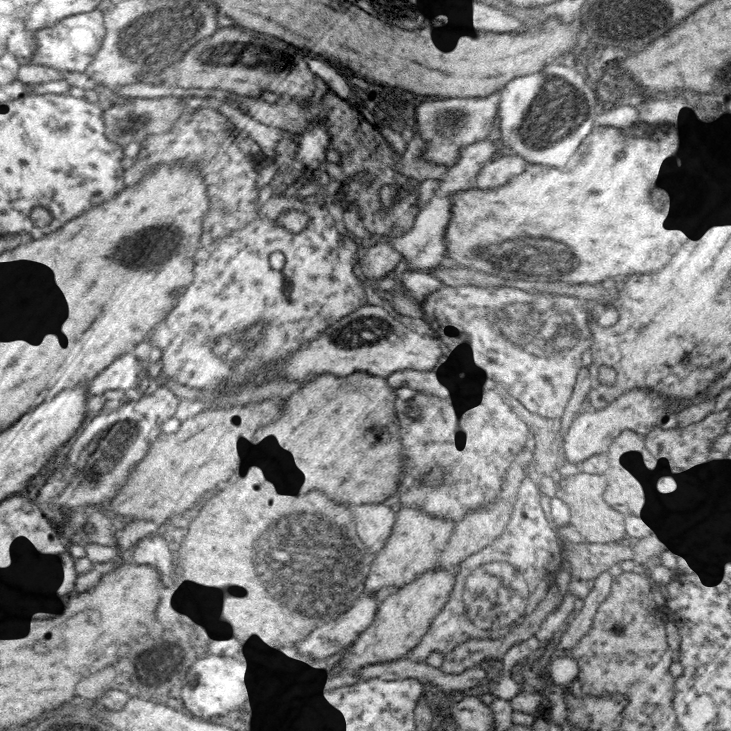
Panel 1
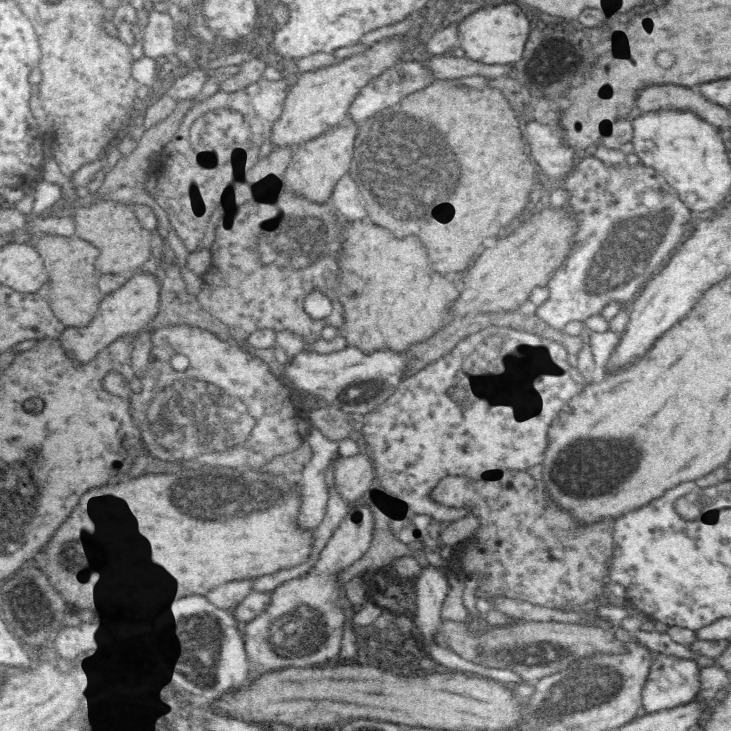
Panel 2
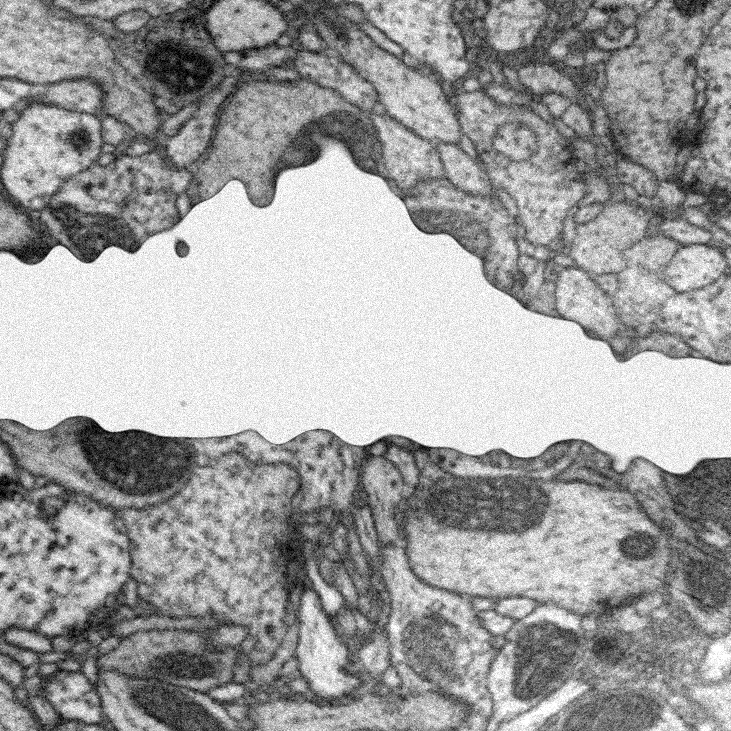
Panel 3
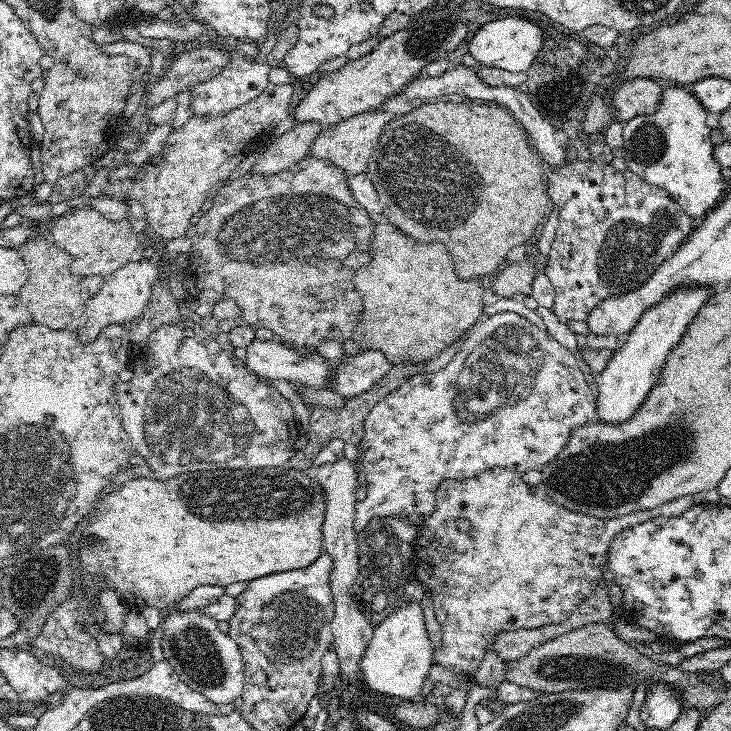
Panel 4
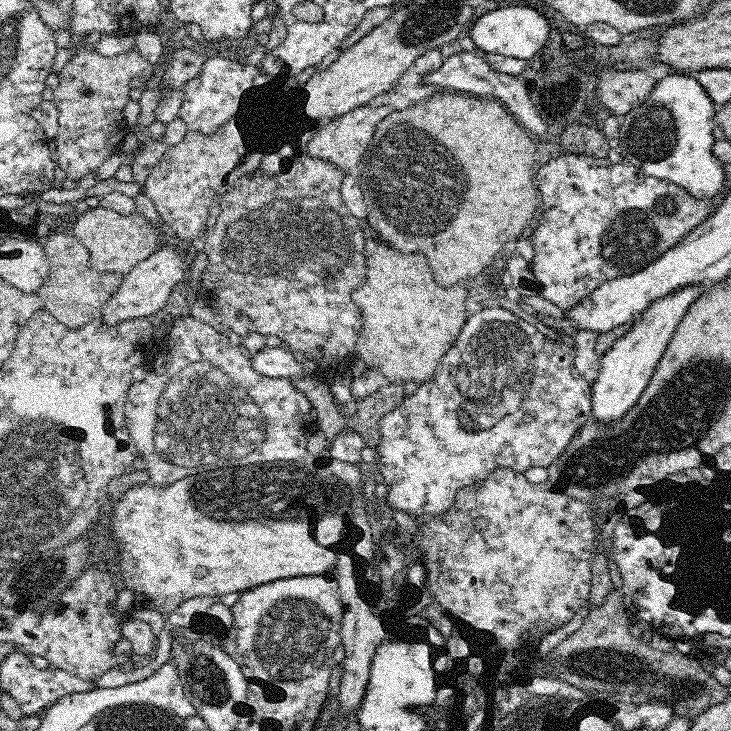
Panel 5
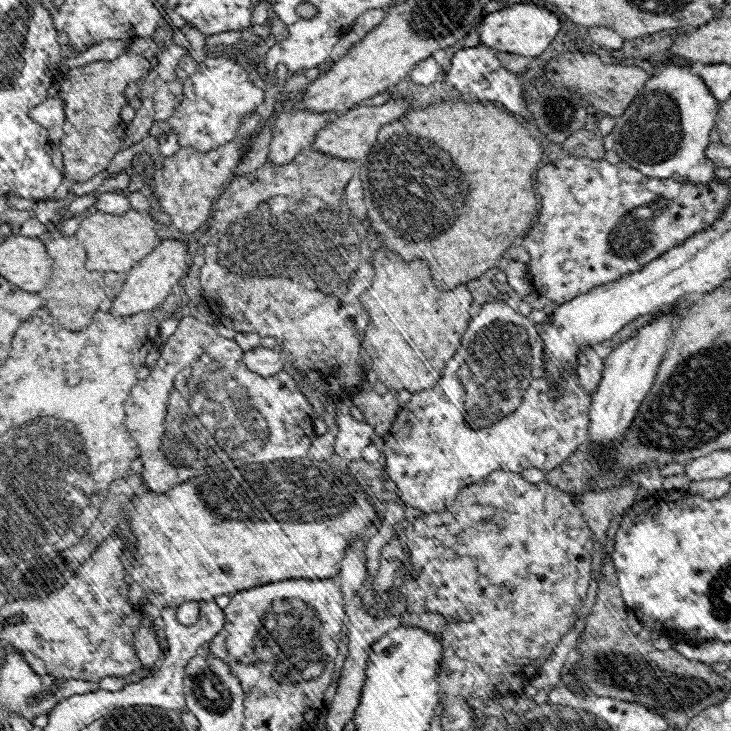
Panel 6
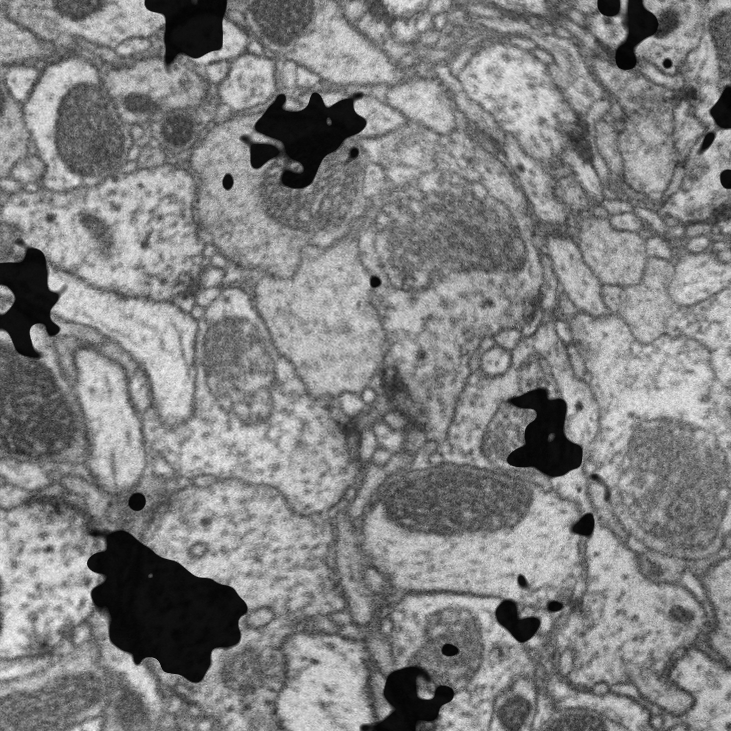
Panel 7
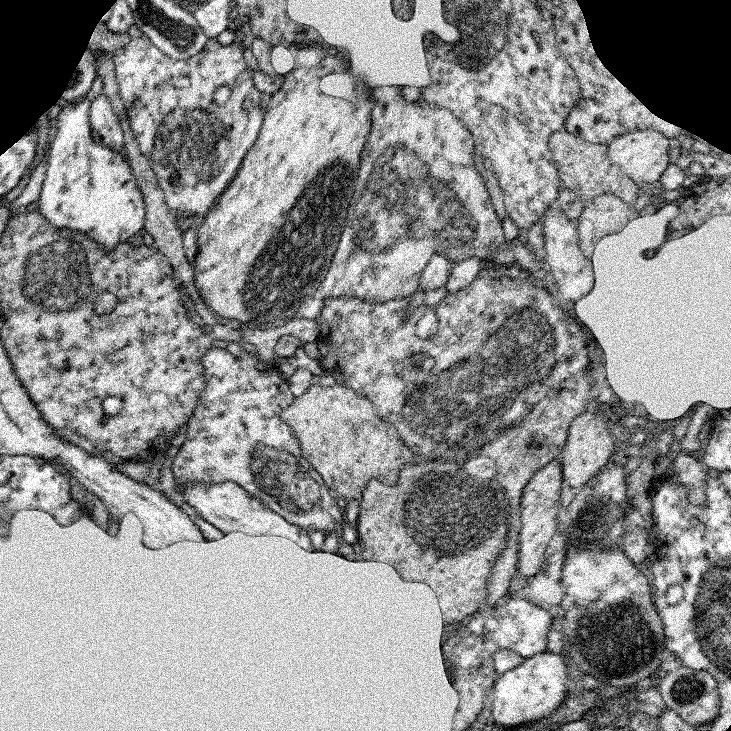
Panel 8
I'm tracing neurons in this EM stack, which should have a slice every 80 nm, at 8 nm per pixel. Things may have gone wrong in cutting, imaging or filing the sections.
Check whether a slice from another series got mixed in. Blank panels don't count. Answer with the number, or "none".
none

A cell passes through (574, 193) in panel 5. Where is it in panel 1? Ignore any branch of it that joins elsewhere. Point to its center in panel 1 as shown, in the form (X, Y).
(100, 458)

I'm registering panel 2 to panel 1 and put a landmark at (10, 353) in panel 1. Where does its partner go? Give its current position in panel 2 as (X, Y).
(715, 363)

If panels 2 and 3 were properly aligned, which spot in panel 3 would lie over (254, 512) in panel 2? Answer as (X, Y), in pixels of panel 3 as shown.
(473, 525)

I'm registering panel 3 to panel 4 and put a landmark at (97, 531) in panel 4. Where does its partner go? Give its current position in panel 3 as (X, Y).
(632, 531)

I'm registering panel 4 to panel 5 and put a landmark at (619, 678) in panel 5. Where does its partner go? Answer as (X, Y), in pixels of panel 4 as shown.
(615, 685)

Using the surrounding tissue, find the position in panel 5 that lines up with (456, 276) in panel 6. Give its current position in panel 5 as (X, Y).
(456, 276)

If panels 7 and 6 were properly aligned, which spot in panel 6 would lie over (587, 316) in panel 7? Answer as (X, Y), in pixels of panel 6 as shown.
(144, 308)

